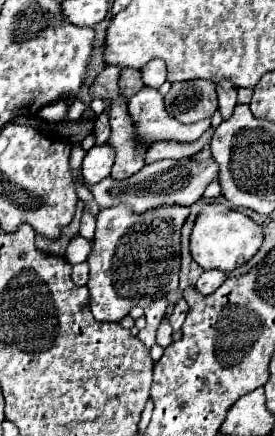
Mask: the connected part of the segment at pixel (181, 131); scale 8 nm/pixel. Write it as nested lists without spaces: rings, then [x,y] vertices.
[[[144,86],[130,96],[128,110],[138,128],[138,138],[146,144],[158,140],[194,142],[210,128],[210,120],[206,118],[196,124],[180,124],[170,118],[162,106],[162,94],[150,86]]]

